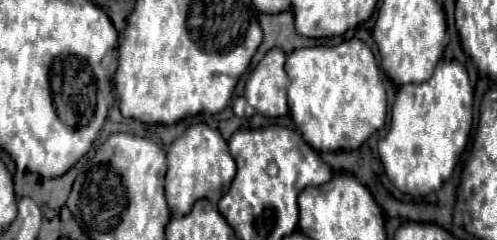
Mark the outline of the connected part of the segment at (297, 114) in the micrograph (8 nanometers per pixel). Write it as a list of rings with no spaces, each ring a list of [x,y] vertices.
[[[358,38],[344,40],[338,46],[314,46],[298,48],[286,58],[286,72],[290,78],[288,106],[294,124],[302,132],[302,138],[318,152],[356,150],[386,122],[386,92],[382,75],[374,60],[372,50]]]

